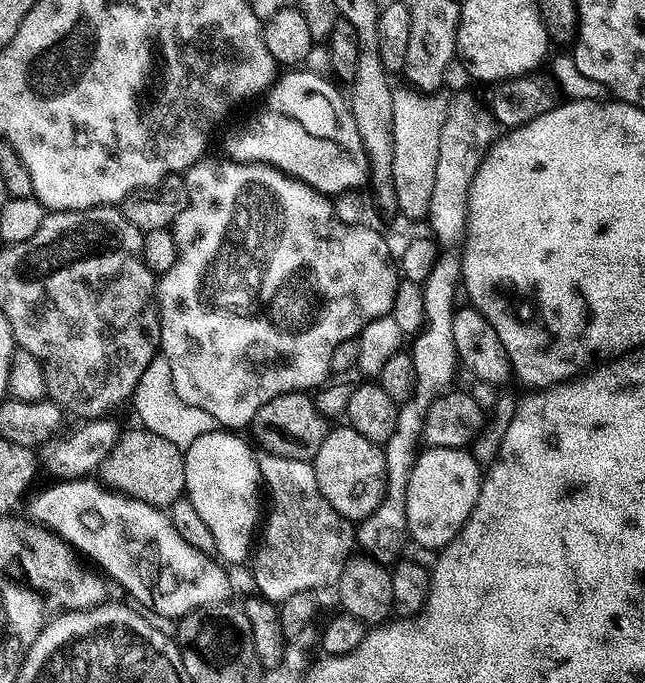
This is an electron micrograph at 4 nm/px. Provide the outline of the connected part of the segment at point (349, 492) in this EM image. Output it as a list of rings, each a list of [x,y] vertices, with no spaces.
[[[341,426],[333,427],[328,433],[328,437],[318,446],[318,454],[315,460],[311,461],[314,471],[317,474],[318,490],[330,504],[345,519],[351,522],[359,522],[367,518],[378,506],[378,502],[384,496],[384,485],[386,483],[386,462],[381,445],[376,444],[370,438],[363,436],[358,430]]]

